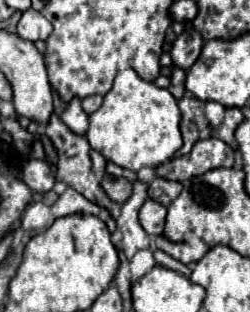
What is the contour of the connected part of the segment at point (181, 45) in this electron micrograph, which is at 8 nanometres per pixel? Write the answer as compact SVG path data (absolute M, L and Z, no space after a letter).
M189 29L185 33L181 33L175 41L173 41L173 47L171 47L171 61L175 67L181 67L181 69L189 69L197 57L201 55L201 47L203 47L203 39L197 31Z

